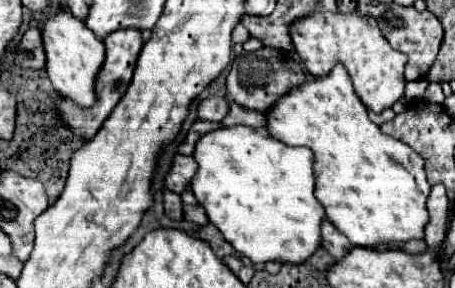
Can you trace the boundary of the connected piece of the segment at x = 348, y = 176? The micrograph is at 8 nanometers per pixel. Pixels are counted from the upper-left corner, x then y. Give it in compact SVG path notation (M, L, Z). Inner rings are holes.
M336 65L328 77L306 81L302 87L284 95L268 113L268 131L274 139L286 145L310 147L316 155L316 199L326 209L328 221L344 233L352 245L376 249L390 243L406 243L412 239L424 239L424 227L430 217L426 211L426 199L430 195L430 183L426 181L424 161L406 143L382 135L380 127L368 119L368 109L356 95L352 81L342 65Z

